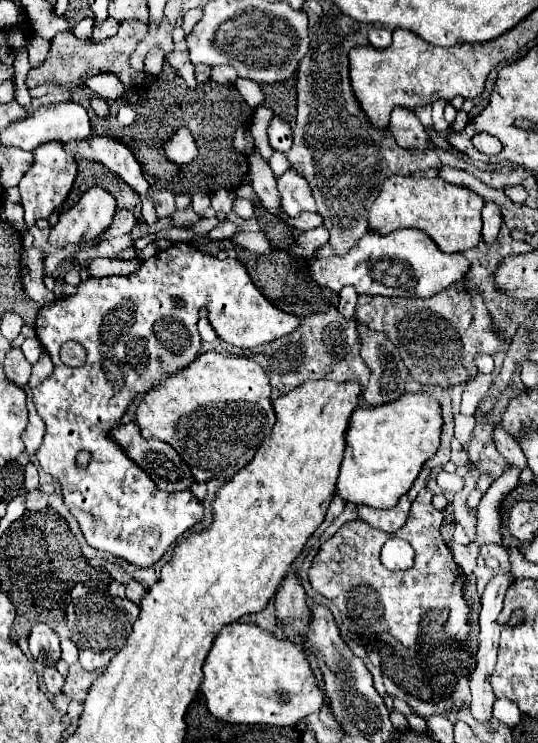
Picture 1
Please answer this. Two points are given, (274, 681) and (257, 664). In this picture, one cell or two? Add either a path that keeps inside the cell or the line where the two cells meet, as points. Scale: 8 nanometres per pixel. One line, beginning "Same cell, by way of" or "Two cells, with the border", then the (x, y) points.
Same cell, by way of (266, 670)

